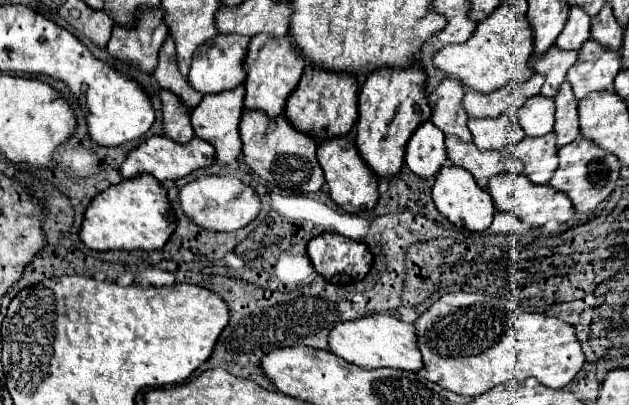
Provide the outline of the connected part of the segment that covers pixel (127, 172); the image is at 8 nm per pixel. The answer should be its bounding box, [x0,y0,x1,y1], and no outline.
[120,135,214,183]

